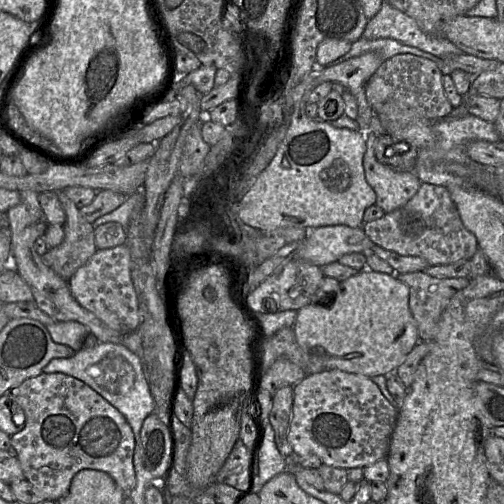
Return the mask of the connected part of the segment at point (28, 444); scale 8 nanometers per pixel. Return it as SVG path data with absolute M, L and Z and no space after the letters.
M61 372L44 373L25 379L20 385L14 387L9 392L15 398L16 402L23 409L26 417L25 426L19 432L10 436L10 442L13 453L19 460L25 479L33 486L36 494L41 498L49 501L58 501L69 490L73 477L83 469L93 469L106 472L124 491L124 495L129 496L130 492L135 486L136 476L133 464L133 455L135 450L136 439L134 432L126 420L125 416L112 404L110 404L104 397L92 389L83 381L69 376Z

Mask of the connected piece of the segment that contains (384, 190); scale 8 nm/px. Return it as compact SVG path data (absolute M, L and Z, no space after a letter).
M370 128L363 132L366 139L365 178L376 193L375 204L388 213L404 206L417 193L422 182L413 171L397 170L378 162L375 156L377 133Z

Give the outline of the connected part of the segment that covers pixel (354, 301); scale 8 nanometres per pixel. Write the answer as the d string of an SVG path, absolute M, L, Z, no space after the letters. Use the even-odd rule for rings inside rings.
M365 269L340 282L338 290L325 303L310 303L297 311L293 324L296 341L305 353L305 374L328 370L375 377L394 374L420 339L416 321L409 308L408 286L390 274Z

